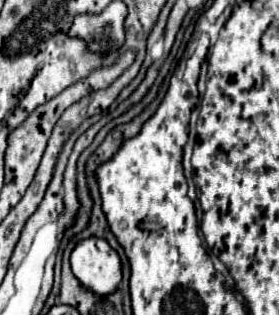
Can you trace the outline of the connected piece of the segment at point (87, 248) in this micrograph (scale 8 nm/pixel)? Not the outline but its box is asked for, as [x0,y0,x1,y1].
[71,236,121,294]

